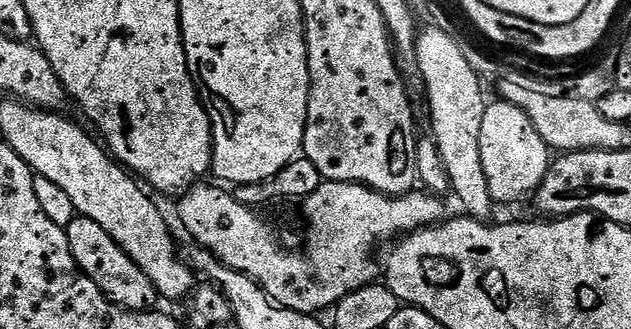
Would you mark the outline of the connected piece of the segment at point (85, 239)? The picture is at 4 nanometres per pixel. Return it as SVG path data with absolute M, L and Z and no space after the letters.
M78 215L69 223L65 233L75 262L112 304L118 304L130 312L147 312L158 307L159 297L151 278L147 278L147 274L131 262L129 255L117 245L111 234L107 234L107 230L103 230L103 226L99 226L99 222L91 222L91 218Z

